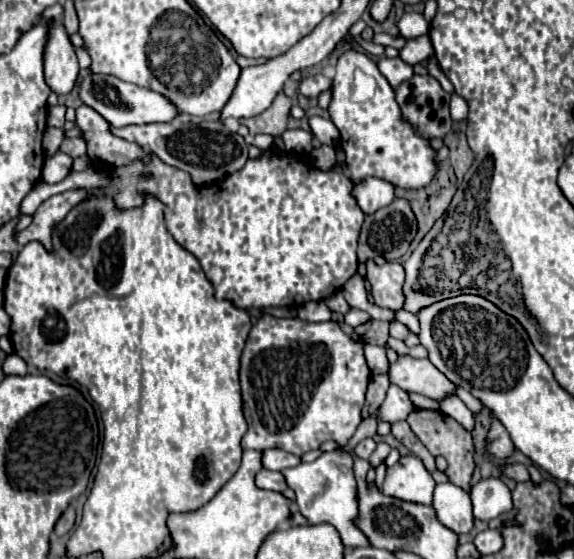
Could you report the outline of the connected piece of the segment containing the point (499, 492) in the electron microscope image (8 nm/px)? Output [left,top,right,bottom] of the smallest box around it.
[470,478,512,520]

